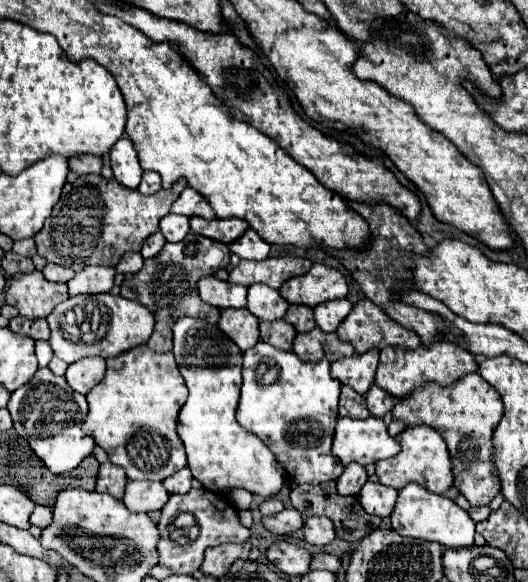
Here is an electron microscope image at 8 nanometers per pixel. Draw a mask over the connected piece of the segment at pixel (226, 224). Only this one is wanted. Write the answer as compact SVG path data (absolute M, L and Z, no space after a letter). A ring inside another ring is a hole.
M191 218L191 230L195 234L213 238L217 242L225 242L231 244L233 240L237 240L239 236L245 234L245 230L249 228L249 224L245 224L245 220L239 218L229 218L229 220L203 220L203 218Z

